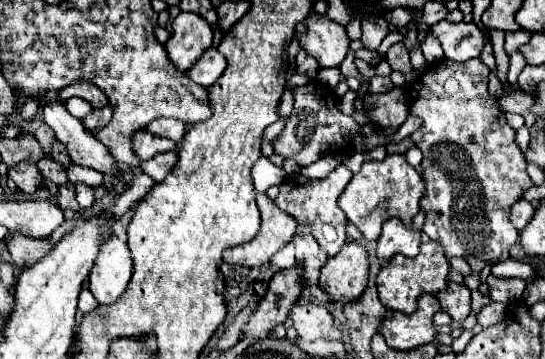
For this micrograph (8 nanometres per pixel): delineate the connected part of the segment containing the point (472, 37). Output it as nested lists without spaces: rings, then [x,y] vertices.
[[[441,21],[431,27],[431,31],[437,35],[445,57],[457,63],[463,63],[467,59],[479,57],[483,51],[483,45],[487,43],[487,37],[479,31],[475,23],[449,23]]]

